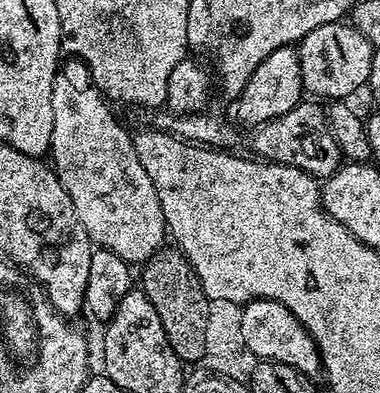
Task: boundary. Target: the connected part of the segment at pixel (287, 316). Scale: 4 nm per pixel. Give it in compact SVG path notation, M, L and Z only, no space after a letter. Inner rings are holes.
M254 299L243 304L242 308L242 338L246 349L256 355L257 360L285 363L309 377L321 374L320 351L316 348L316 342L298 321L298 317L294 317L294 313L286 309L286 305L269 299Z

